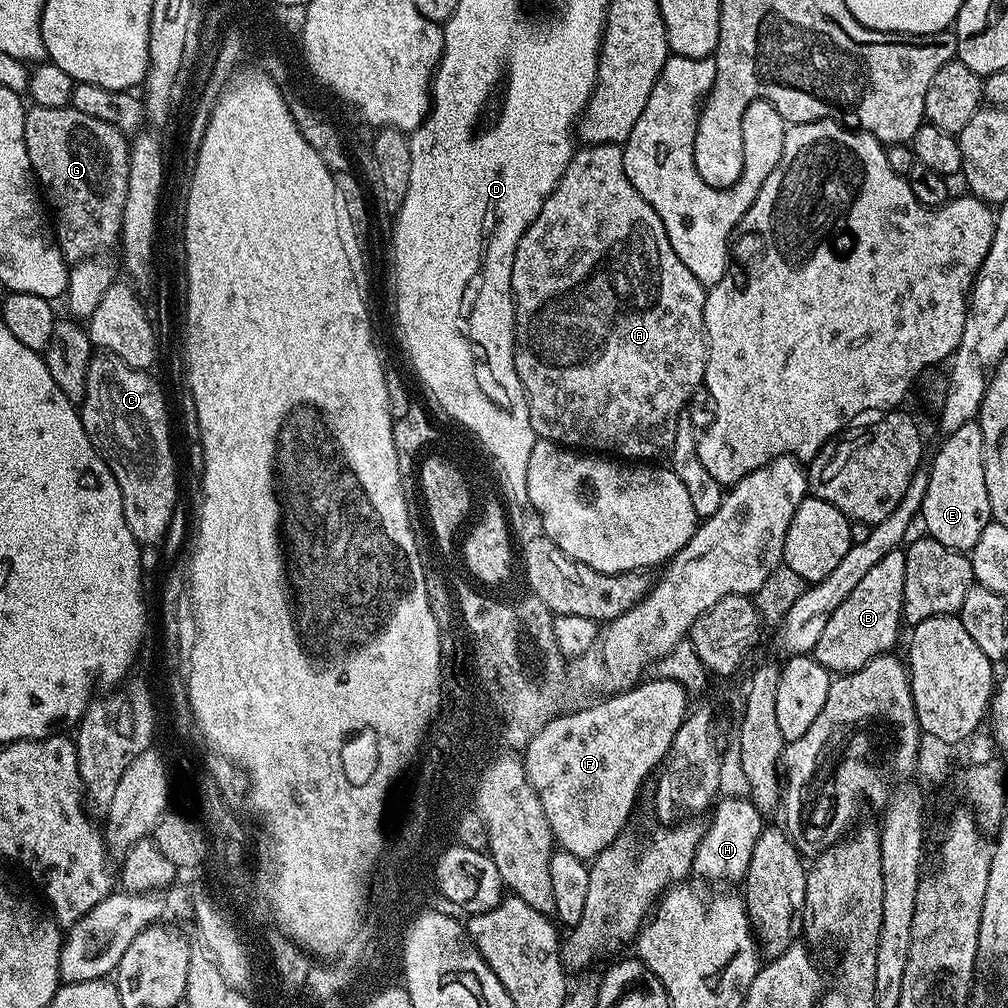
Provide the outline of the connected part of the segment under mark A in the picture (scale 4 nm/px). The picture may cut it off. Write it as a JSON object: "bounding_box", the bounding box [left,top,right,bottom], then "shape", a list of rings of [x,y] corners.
{"bounding_box":[512,144,708,462],"shape":[[[590,144],[577,147],[572,153],[572,160],[562,174],[559,186],[553,190],[550,198],[546,198],[546,202],[542,206],[538,218],[534,218],[534,222],[528,227],[526,234],[522,234],[522,238],[518,242],[518,250],[514,254],[514,270],[512,271],[512,301],[516,304],[516,349],[514,350],[514,366],[518,370],[518,378],[522,382],[524,393],[528,399],[530,426],[536,431],[537,437],[542,440],[552,440],[561,446],[575,446],[577,449],[591,450],[596,454],[611,454],[613,457],[623,458],[628,462],[652,462],[657,459],[655,456],[660,456],[663,452],[664,455],[671,453],[672,447],[674,446],[674,434],[676,433],[676,420],[685,411],[684,407],[687,406],[688,399],[696,391],[701,391],[704,383],[704,367],[706,366],[706,358],[708,357],[708,338],[704,335],[705,295],[705,285],[700,284],[698,278],[694,278],[694,274],[690,274],[690,270],[686,270],[682,258],[678,258],[678,254],[674,254],[674,250],[670,246],[670,238],[666,238],[666,230],[662,226],[662,218],[658,218],[658,214],[654,214],[650,202],[646,202],[646,198],[642,198],[642,194],[638,194],[638,190],[634,190],[630,178],[626,178],[623,147],[619,144]]]}

